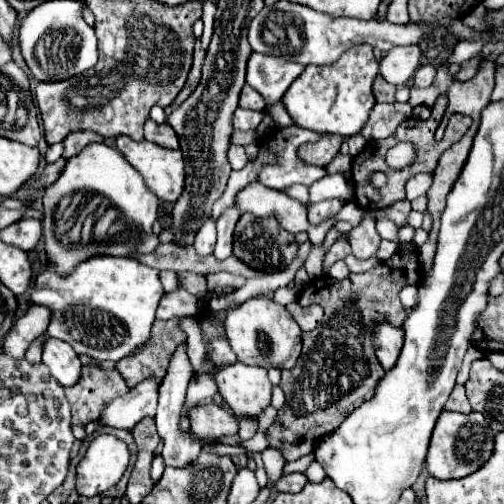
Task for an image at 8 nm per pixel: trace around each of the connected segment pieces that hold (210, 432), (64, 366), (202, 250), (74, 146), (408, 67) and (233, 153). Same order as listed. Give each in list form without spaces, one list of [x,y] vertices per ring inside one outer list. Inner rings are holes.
[[[216,403],[194,407],[190,411],[190,425],[192,425],[192,433],[200,441],[238,435],[238,419],[228,409],[218,407]]]
[[[48,339],[44,345],[42,363],[50,369],[50,373],[62,387],[72,387],[80,381],[82,363],[76,351],[66,341]]]
[[[206,219],[196,233],[194,249],[200,255],[210,255],[214,251],[214,245],[216,245],[216,223],[214,223],[214,219]]]
[[[92,131],[70,133],[70,137],[66,137],[66,141],[64,141],[64,157],[70,159],[70,157],[78,155],[90,143],[104,143],[104,139],[98,133],[92,133]]]
[[[418,45],[394,47],[380,59],[380,75],[392,85],[406,85],[418,69],[422,49]]]
[[[230,145],[230,149],[228,149],[228,161],[230,161],[232,169],[242,169],[248,163],[248,157],[244,153],[244,147]]]

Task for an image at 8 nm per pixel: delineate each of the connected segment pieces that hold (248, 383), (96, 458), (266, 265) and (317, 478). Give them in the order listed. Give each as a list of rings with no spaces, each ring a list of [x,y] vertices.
[[[242,363],[220,367],[214,375],[220,395],[240,419],[258,419],[270,405],[272,383],[268,371],[262,367],[248,367]]]
[[[114,435],[96,437],[78,463],[76,491],[94,497],[114,487],[130,465],[130,449]]]
[[[244,213],[240,217],[234,231],[234,255],[246,265],[250,265],[252,269],[260,273],[282,271],[292,263],[292,259],[296,257],[296,251],[298,251],[298,245],[294,243],[294,235],[286,233],[274,217],[260,219],[260,217],[254,217],[252,213]]]
[[[312,461],[310,467],[304,471],[304,475],[306,475],[306,479],[312,481],[312,483],[320,483],[320,481],[326,479],[326,471],[322,469],[322,465],[320,465],[318,461]]]

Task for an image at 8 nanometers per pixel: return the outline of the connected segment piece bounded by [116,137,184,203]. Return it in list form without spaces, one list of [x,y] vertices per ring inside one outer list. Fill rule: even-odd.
[[[118,137],[116,145],[118,145],[120,153],[128,159],[128,163],[144,177],[144,181],[152,193],[156,193],[166,203],[178,201],[178,197],[182,195],[182,189],[184,189],[184,161],[182,161],[180,149],[166,149],[166,147],[160,147],[150,141],[136,143],[130,137]]]

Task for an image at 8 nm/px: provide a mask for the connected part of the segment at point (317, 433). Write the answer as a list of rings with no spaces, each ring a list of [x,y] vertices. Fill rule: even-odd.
[[[402,243],[392,257],[382,261],[370,273],[352,273],[352,277],[342,281],[326,275],[306,285],[298,303],[302,307],[318,303],[324,309],[324,319],[314,331],[302,335],[304,351],[298,365],[282,373],[280,387],[288,399],[288,407],[278,411],[278,419],[268,431],[270,447],[280,449],[288,461],[296,461],[302,455],[312,453],[314,443],[338,429],[340,423],[362,405],[362,401],[374,397],[376,385],[386,371],[374,357],[368,327],[372,321],[390,321],[392,325],[402,327],[408,313],[404,311],[398,293],[404,285],[418,285],[418,277],[422,277],[418,247],[414,243]],[[352,293],[358,293],[360,299],[348,301],[348,295]]]

